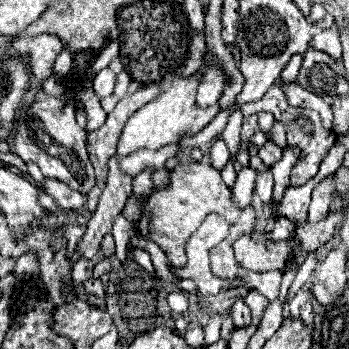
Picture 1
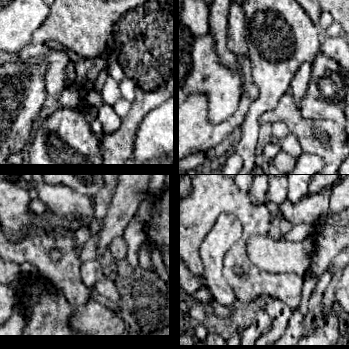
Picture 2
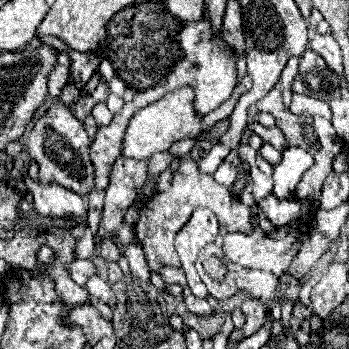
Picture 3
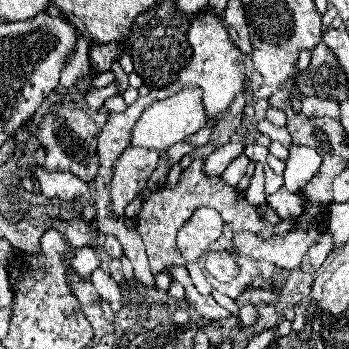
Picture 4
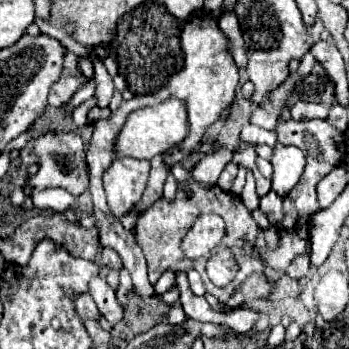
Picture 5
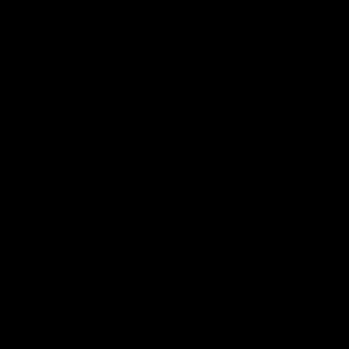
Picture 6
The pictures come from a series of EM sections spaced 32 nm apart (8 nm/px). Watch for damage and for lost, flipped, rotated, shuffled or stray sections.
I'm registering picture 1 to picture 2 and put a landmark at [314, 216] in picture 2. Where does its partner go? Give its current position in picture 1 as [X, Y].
[296, 213]

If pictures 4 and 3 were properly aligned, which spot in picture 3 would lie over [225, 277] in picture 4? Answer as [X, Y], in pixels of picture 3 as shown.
[218, 279]

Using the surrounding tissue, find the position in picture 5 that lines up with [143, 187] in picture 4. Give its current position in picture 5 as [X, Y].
[139, 198]

